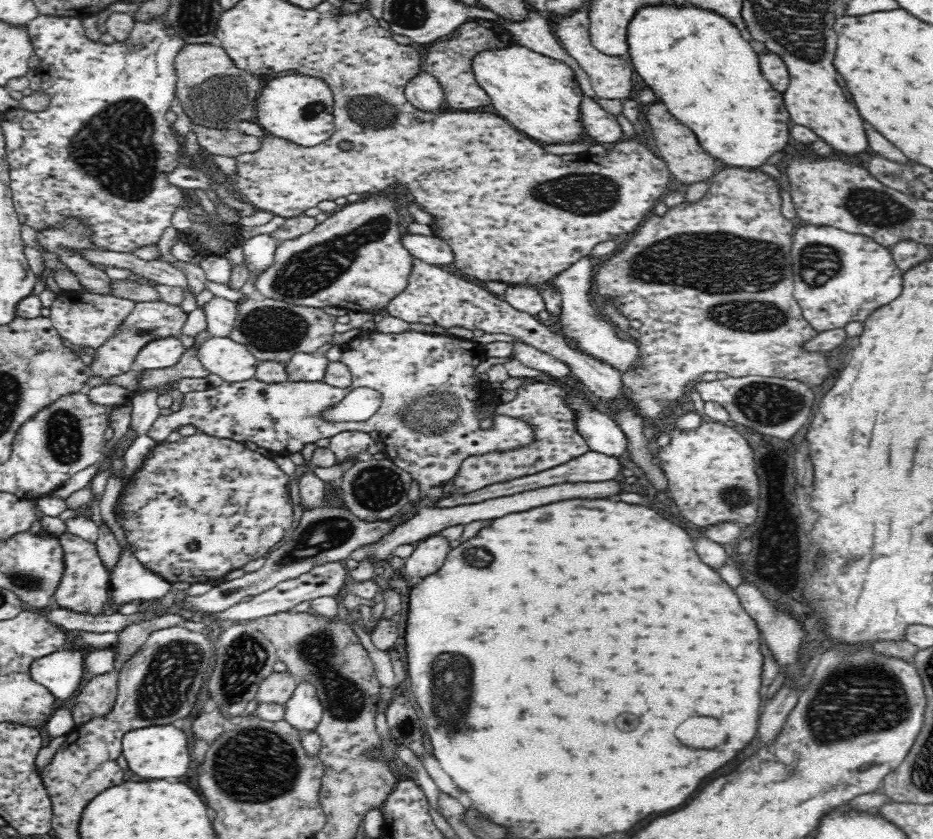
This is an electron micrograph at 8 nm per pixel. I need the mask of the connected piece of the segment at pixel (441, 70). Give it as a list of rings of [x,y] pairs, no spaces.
[[[473,19],[461,24],[456,34],[448,36],[446,40],[431,42],[428,56],[425,56],[425,71],[431,74],[441,84],[445,94],[445,101],[456,111],[481,110],[482,107],[492,104],[488,93],[478,85],[474,71],[472,71],[472,58],[484,50],[494,48],[508,48],[515,44],[512,33],[508,32],[498,21],[486,19]]]

